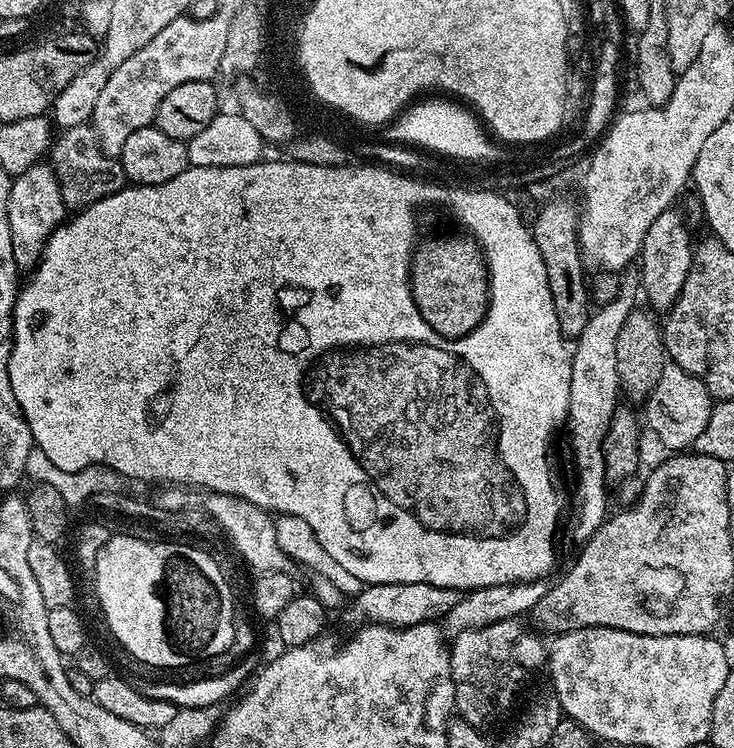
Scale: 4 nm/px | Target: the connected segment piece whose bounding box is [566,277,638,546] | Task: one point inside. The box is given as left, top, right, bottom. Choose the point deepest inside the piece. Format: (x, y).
(594, 390)

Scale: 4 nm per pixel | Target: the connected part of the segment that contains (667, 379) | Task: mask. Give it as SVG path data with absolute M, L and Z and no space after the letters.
M668 362L662 370L662 376L658 378L657 386L642 404L645 416L643 419L646 421L647 431L649 428L666 447L672 448L668 450L688 450L698 438L698 434L706 430L713 403L712 395L702 381L686 374L686 370L676 364Z

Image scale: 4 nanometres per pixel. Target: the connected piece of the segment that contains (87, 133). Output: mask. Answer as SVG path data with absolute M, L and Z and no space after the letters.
M91 123L63 129L55 137L50 149L50 163L60 183L65 209L68 210L89 208L94 201L120 192L126 187L119 159L104 153L98 142L98 134L93 130Z

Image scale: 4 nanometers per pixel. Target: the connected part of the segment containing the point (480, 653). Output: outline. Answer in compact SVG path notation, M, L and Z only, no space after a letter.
M510 619L494 622L492 625L482 626L481 629L468 629L465 632L455 633L454 639L450 644L450 670L454 678L454 690L456 691L456 712L459 719L465 720L466 723L474 725L478 729L483 729L484 724L488 724L491 720L496 720L512 703L516 700L516 695L520 692L520 687L531 678L532 672L536 672L539 668L543 669L546 664L546 644L543 644L541 637L527 623L522 623L519 619Z

